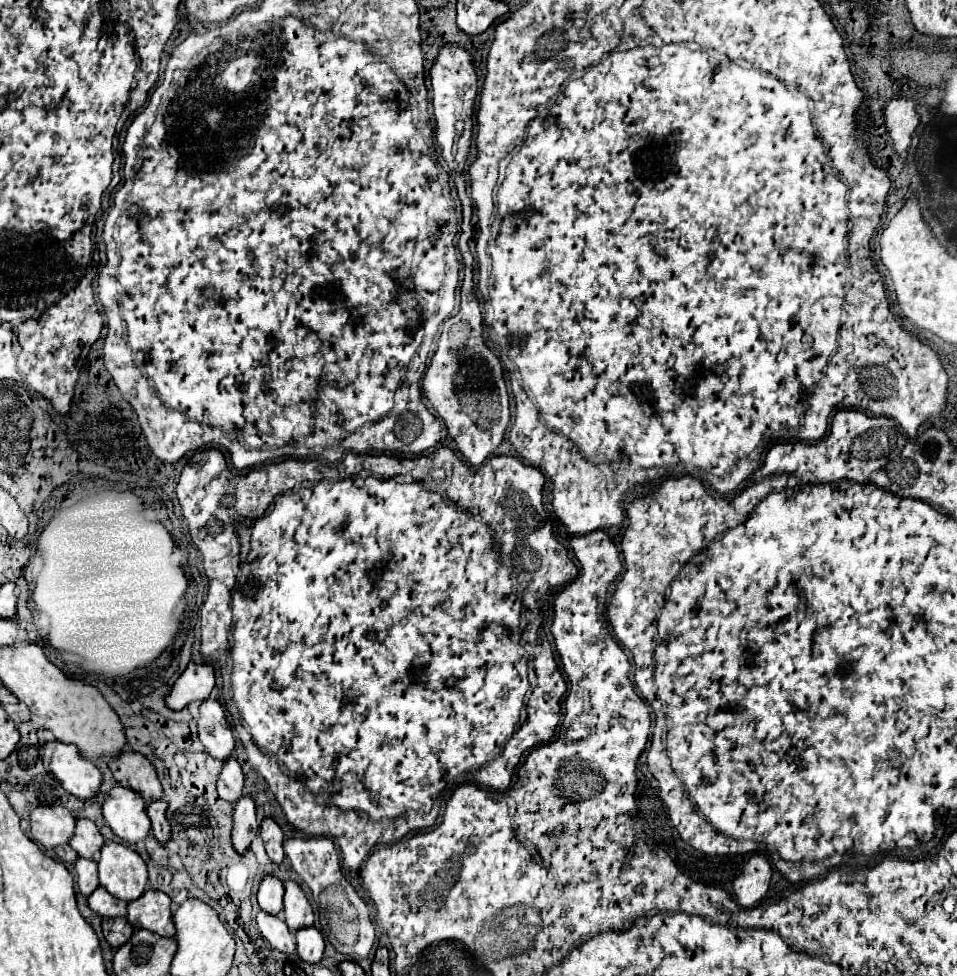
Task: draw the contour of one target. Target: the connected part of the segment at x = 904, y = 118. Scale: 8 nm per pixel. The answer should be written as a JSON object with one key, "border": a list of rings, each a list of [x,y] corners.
{"border":[[[891,98],[885,106],[883,118],[897,154],[905,156],[911,142],[911,134],[919,124],[915,104],[909,98]]]}

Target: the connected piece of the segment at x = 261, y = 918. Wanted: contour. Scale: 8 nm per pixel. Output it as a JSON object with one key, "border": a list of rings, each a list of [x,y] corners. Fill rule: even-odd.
{"border":[[[259,912],[257,914],[257,926],[263,934],[263,938],[275,948],[281,950],[285,954],[295,952],[295,936],[289,930],[289,926],[285,924],[285,920],[281,916],[273,916],[267,912]]]}

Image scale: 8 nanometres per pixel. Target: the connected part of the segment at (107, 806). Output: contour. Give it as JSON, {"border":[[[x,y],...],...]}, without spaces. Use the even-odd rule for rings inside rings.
{"border":[[[113,786],[107,792],[101,812],[113,834],[121,836],[129,844],[143,842],[151,830],[143,798],[123,786]]]}

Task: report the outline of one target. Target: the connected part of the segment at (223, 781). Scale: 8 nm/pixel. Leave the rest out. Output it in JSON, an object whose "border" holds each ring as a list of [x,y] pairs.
{"border":[[[233,756],[223,762],[223,770],[217,778],[217,792],[227,802],[237,802],[243,794],[243,770]]]}

